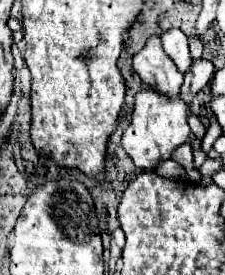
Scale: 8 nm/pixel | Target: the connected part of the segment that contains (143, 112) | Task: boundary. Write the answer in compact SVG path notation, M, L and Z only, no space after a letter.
M151 86L141 88L135 94L135 110L131 116L131 124L121 136L121 146L131 156L135 166L139 166L141 170L153 170L159 164L159 160L167 160L171 156L173 148L189 142L191 130L187 124L187 116L189 104L183 102L183 98L167 98Z

